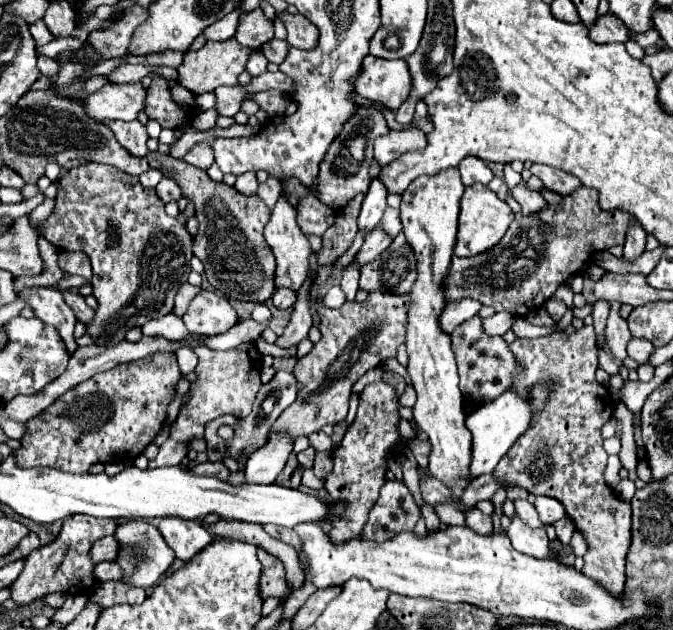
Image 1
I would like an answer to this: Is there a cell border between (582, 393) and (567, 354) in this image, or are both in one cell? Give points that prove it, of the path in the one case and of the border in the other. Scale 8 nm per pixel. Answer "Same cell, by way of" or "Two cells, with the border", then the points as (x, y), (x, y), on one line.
Same cell, by way of (574, 372)

